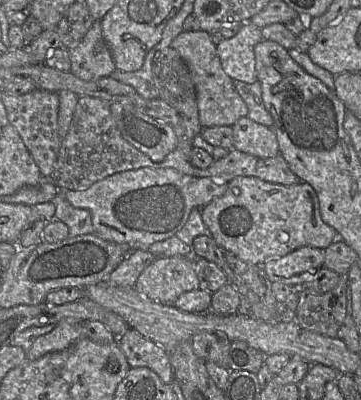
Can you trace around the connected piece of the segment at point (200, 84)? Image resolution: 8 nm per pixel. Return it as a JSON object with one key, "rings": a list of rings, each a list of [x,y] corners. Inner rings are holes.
{"rings":[[[201,29],[183,31],[173,39],[170,47],[178,51],[191,73],[202,128],[232,126],[240,118],[248,115],[248,107],[237,92],[233,80],[223,70],[216,45],[208,32]]]}

